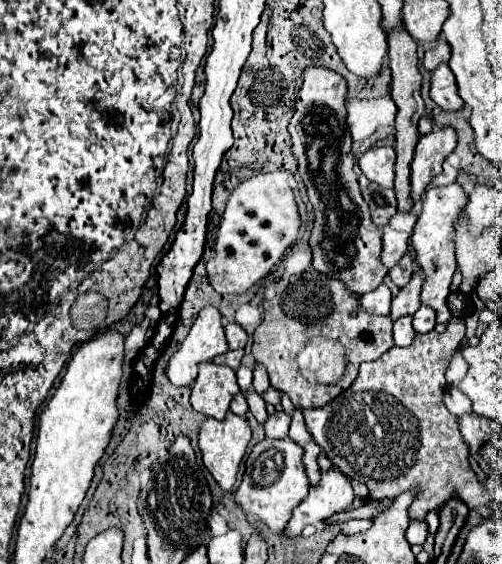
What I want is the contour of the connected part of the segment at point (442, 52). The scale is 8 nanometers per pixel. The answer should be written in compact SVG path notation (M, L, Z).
M441 42L435 50L431 50L431 52L425 52L425 58L423 58L423 68L427 70L427 72L433 72L439 64L443 64L443 62L449 62L449 54L451 50L449 50L449 46L447 46L447 42Z

